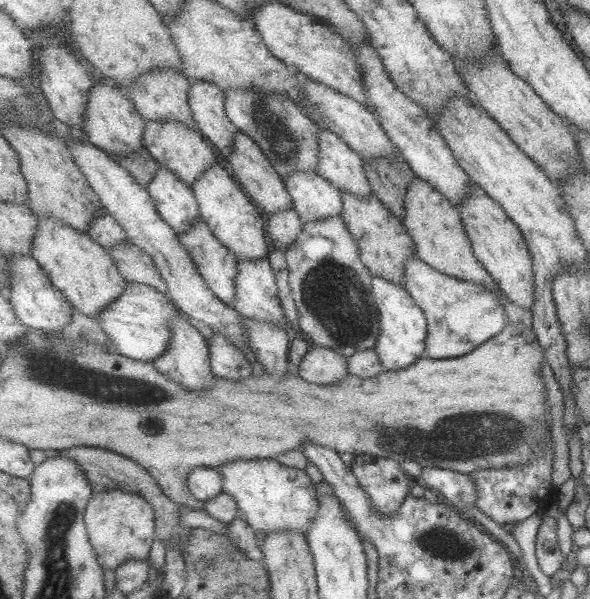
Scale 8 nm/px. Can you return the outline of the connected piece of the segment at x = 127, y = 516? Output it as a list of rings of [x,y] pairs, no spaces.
[[[124,489],[96,492],[87,509],[87,524],[91,541],[105,569],[117,571],[128,561],[150,559],[157,539],[158,525],[157,510],[149,498]]]

